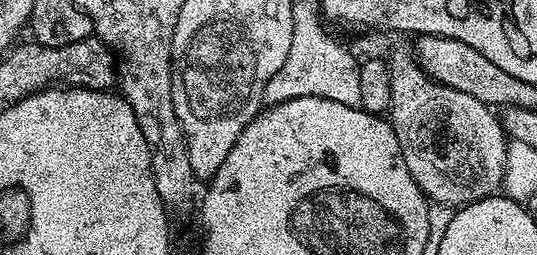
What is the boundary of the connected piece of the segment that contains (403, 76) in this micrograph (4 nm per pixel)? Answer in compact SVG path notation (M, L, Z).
M410 49L393 51L391 58L389 57L389 65L391 67L389 121L395 129L401 156L415 183L423 189L432 203L450 208L468 206L471 202L492 197L503 184L509 141L503 132L500 115L492 107L474 99L468 93L457 92L454 88L435 82L420 68Z

